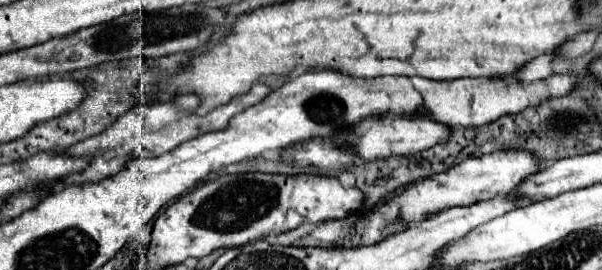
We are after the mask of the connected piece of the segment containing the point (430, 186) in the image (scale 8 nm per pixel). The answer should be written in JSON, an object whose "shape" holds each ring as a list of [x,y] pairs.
{"shape":[[[498,150],[480,158],[468,158],[462,164],[442,174],[434,174],[430,178],[418,180],[416,186],[410,190],[396,192],[396,196],[388,204],[384,204],[382,208],[374,208],[372,214],[364,216],[364,220],[344,238],[344,246],[352,248],[352,246],[376,244],[382,238],[404,230],[410,222],[424,220],[428,214],[432,216],[434,212],[440,212],[444,208],[468,206],[480,200],[490,200],[492,196],[498,196],[498,194],[512,194],[520,182],[536,174],[544,164],[546,162],[542,158],[526,150]]]}

